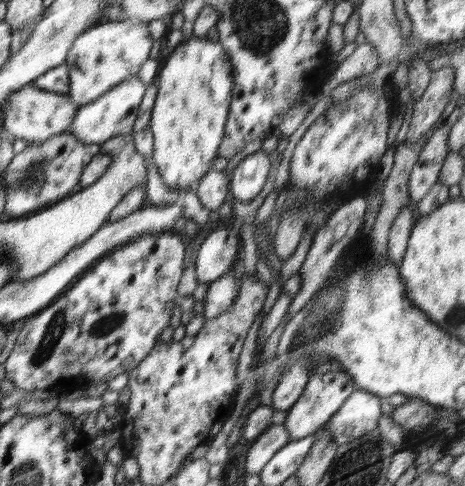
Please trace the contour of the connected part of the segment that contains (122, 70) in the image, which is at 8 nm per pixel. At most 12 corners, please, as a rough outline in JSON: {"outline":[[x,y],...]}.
{"outline":[[94,24],[71,45],[69,96],[86,106],[137,76],[148,25]]}

